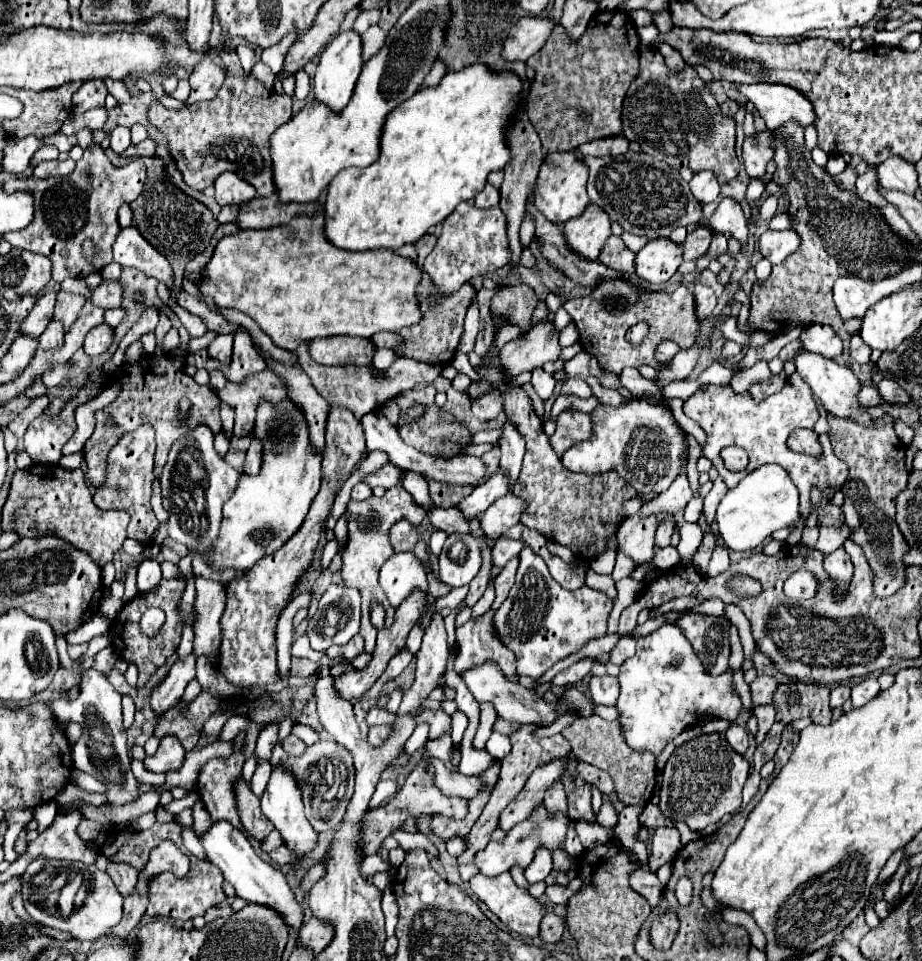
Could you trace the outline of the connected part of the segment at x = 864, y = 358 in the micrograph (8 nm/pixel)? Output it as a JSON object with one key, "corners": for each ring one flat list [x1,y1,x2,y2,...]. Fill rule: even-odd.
{"corners":[[854,335,850,341,850,357,858,363,870,363,870,353,872,349,868,349,868,345,864,345,858,335]]}

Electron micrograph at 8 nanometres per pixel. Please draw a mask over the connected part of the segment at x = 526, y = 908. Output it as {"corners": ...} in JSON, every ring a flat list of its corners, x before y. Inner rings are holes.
{"corners":[[478,873,470,879,470,889,504,925,510,927,510,931,526,935,526,937,538,937,538,929,540,929,538,925,540,925,540,919,544,917,544,907,528,891,516,887,510,873,502,873,496,877,486,877]]}

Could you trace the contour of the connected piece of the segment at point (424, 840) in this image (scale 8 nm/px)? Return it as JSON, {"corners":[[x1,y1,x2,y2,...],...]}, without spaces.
{"corners":[[398,828,392,833,392,837,398,840,400,846,405,851,409,851,410,849,414,848,422,848,427,852,433,852,436,858,439,857,438,850,434,844,427,836,423,835,418,828,414,831,414,833,405,832]]}

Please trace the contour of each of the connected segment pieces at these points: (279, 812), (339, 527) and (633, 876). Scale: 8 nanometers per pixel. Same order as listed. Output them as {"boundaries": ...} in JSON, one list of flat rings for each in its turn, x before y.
{"boundaries":[[[282,767,272,771,270,783,262,795,262,811,264,811,266,819,270,819,274,829,280,833,284,845,290,851,294,851,294,859,290,861,292,865,296,865,302,857,306,857,318,845,318,833,310,827,310,823,304,815,304,803,302,803,300,787,296,785,296,779,290,773,286,773]],[[340,517,338,523,336,523,336,527,334,527,334,539,338,541,338,553,340,553,340,551,344,549,344,545,346,545,346,533,348,533,348,523,346,523,344,517]],[[636,869,636,871,630,873,628,883,630,883,630,887,636,893,640,893,642,897,646,897,652,907,656,907,660,903,662,885,660,885,656,873,650,873,650,871,644,871,644,869]]]}

